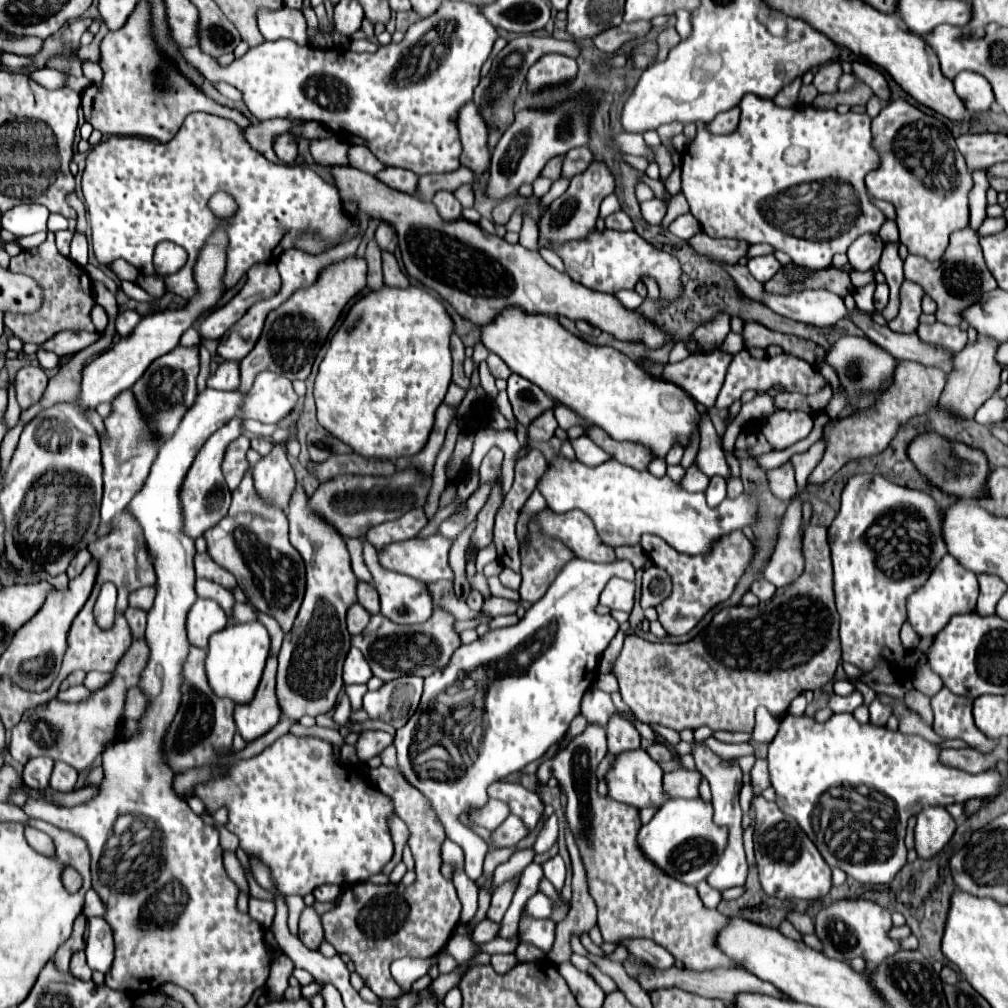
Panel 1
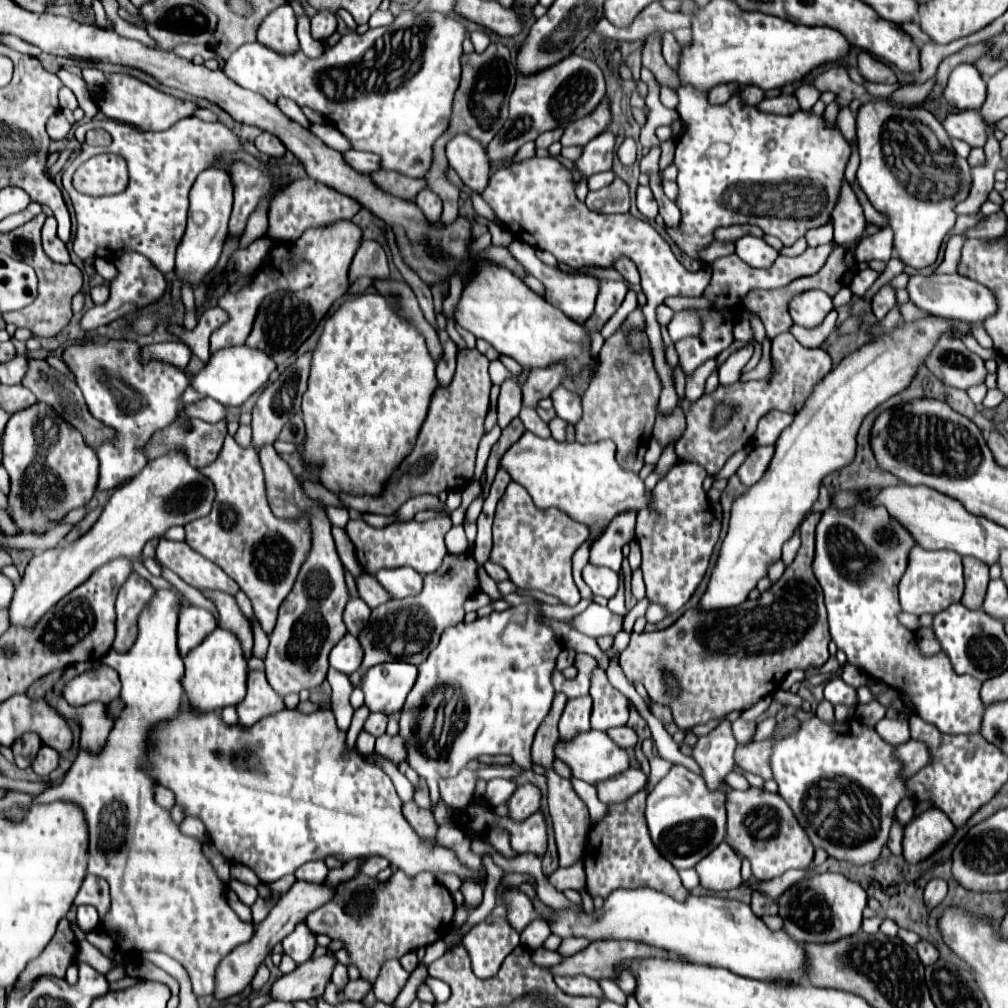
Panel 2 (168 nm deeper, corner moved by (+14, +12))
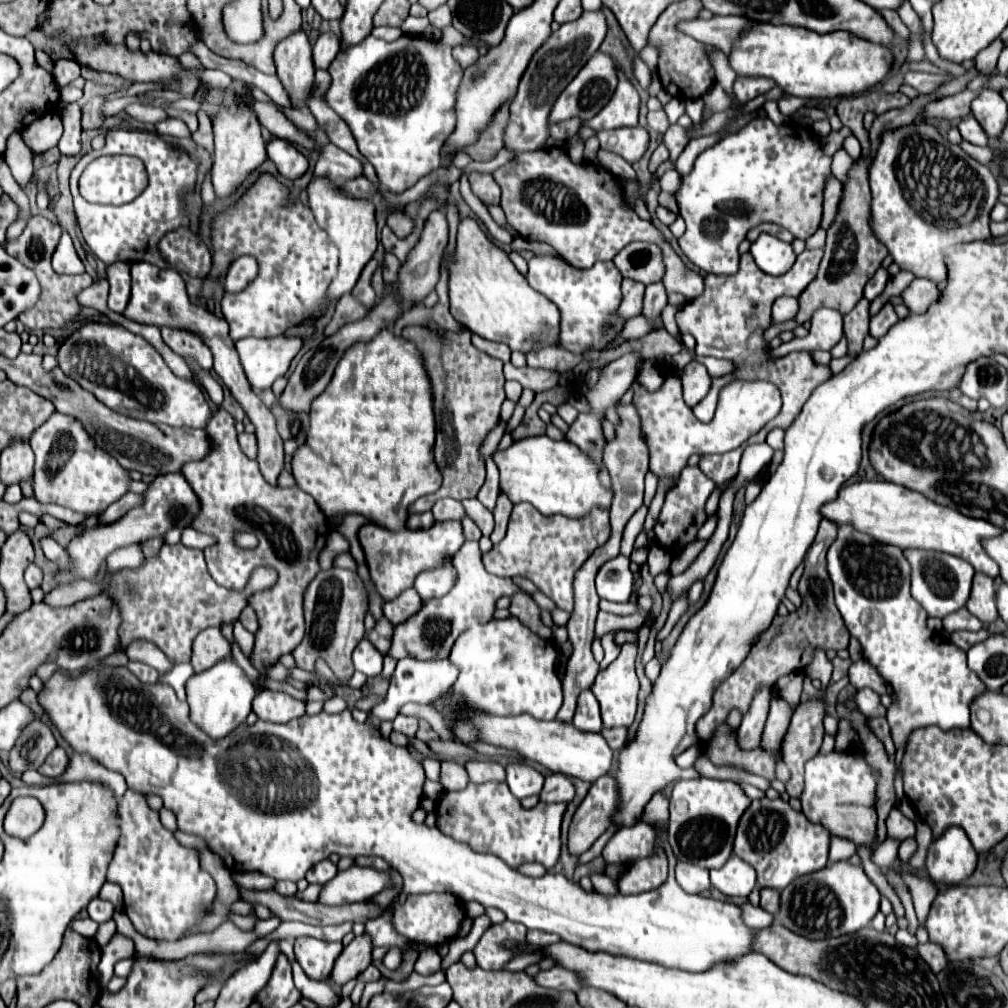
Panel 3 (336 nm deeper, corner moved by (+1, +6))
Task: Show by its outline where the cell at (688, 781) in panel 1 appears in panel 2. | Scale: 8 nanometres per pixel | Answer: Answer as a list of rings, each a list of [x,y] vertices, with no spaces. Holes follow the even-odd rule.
[[[629,768],[621,774],[615,774],[613,778],[599,780],[595,784],[595,788],[597,788],[597,796],[603,804],[607,804],[607,806],[613,802],[619,804],[645,788],[645,774],[639,768]]]

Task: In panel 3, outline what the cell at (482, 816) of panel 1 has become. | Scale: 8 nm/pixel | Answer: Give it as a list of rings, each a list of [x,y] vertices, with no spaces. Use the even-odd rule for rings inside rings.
[[[510,764],[510,766],[506,766],[506,774],[508,774],[508,778],[506,778],[508,788],[518,800],[522,800],[526,796],[534,796],[542,790],[544,776],[530,766]]]

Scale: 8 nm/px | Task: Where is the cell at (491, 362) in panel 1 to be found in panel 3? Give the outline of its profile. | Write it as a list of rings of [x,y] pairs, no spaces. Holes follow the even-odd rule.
[[[472,334],[472,344],[474,344],[478,350],[482,350],[482,352],[486,352],[486,354],[490,354],[490,356],[502,360],[502,362],[510,362],[510,348],[508,348],[506,344],[490,342],[490,340],[484,340],[484,338],[476,336],[476,334]]]

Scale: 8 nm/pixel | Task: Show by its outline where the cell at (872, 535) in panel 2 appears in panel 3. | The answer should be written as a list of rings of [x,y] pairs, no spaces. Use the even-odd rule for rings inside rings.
[[[844,524],[844,526],[838,526],[838,536],[834,540],[834,544],[830,546],[828,550],[828,574],[830,574],[830,580],[834,584],[834,594],[836,594],[836,606],[850,630],[850,636],[854,636],[860,646],[862,646],[862,656],[880,672],[880,676],[892,686],[894,694],[898,696],[898,702],[896,706],[890,706],[888,708],[888,722],[890,722],[890,728],[892,728],[892,738],[894,738],[894,744],[900,746],[906,736],[914,730],[914,728],[922,728],[922,726],[928,726],[928,724],[936,724],[940,726],[942,730],[954,730],[954,728],[970,728],[970,704],[974,702],[974,698],[978,698],[980,694],[986,692],[986,686],[982,684],[982,680],[978,680],[978,676],[974,672],[968,670],[966,666],[966,652],[956,648],[954,644],[948,644],[942,636],[934,636],[934,632],[930,632],[926,628],[926,612],[924,608],[910,596],[910,564],[908,560],[904,558],[904,550],[898,548],[898,546],[888,546],[888,544],[878,544],[870,534],[862,534],[858,530],[854,530],[850,524]]]

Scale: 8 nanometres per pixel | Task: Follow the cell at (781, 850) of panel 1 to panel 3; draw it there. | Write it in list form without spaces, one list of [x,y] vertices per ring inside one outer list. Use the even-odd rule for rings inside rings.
[[[754,800],[742,814],[734,854],[746,860],[758,872],[758,884],[764,888],[784,890],[798,876],[826,868],[830,832],[822,824],[810,822],[802,812],[790,808],[784,800]]]

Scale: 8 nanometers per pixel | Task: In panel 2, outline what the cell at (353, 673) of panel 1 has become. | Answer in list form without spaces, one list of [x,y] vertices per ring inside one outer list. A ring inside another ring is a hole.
[[[345,634],[345,638],[331,650],[329,656],[329,664],[343,674],[353,674],[355,670],[359,670],[361,660],[363,660],[363,648],[353,634]]]

